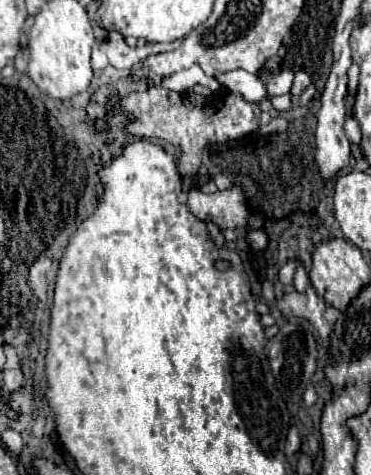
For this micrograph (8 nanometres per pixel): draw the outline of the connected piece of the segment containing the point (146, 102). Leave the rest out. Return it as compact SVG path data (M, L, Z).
M150 87L146 91L136 91L126 95L122 101L124 113L130 113L134 117L132 123L128 123L128 131L136 137L164 137L166 141L178 145L182 149L182 155L178 159L180 175L196 175L200 169L200 155L206 145L210 143L224 143L240 139L248 133L252 133L260 121L256 117L260 115L258 103L248 103L244 99L238 99L236 95L228 95L222 105L212 105L206 109L196 109L186 97L166 91L162 87Z

